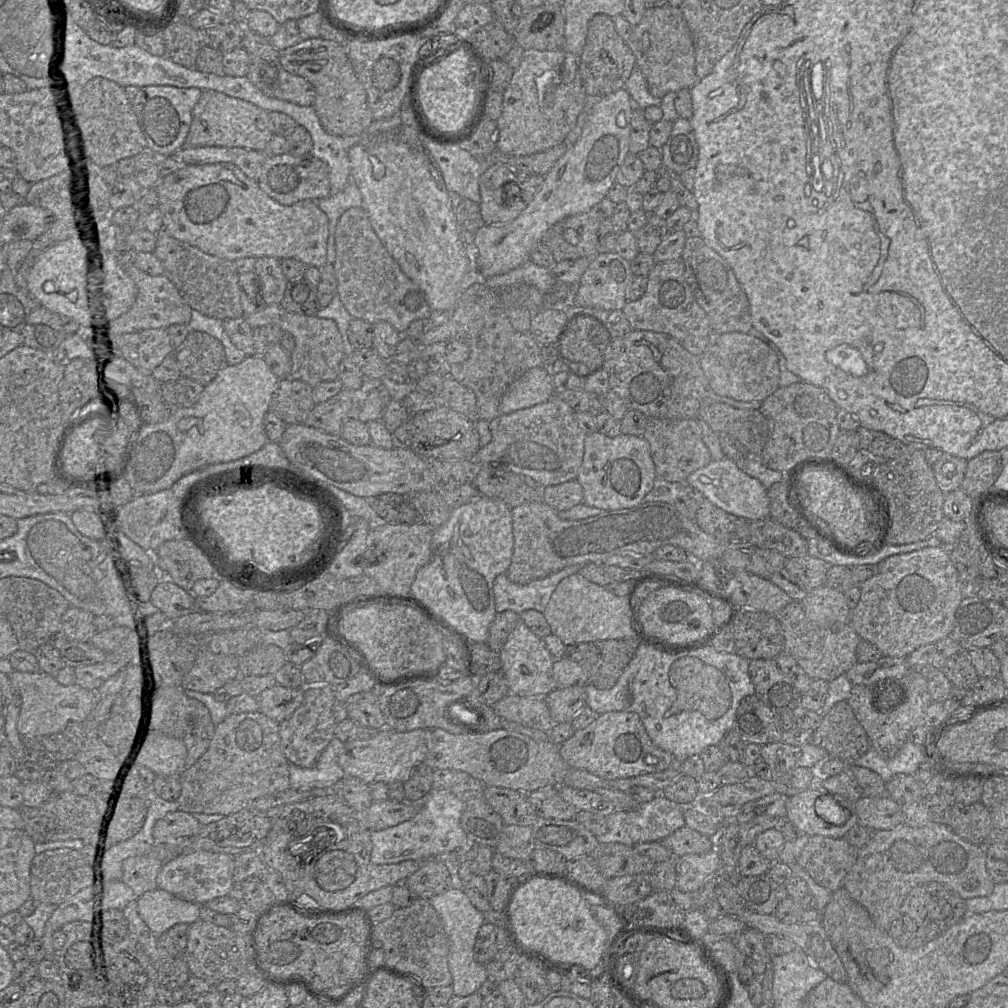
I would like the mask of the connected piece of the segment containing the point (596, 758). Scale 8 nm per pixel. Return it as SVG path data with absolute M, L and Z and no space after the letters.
M611 711L599 714L587 727L558 746L558 752L571 769L581 769L604 780L634 778L641 774L661 772L673 767L672 754L653 744L635 712Z

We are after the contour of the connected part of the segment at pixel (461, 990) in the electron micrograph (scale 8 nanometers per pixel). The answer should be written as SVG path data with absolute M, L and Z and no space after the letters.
M450 888L430 898L429 902L436 910L449 940L449 970L454 995L468 996L478 993L481 985L488 979L485 964L480 964L474 958L476 939L485 923L484 913L471 903L463 889Z

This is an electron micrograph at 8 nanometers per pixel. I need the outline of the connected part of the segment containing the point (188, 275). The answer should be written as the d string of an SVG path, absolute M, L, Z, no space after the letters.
M165 231L156 234L157 243L153 253L161 261L165 276L175 284L192 309L222 321L246 316L240 297L240 273L234 261L206 254Z

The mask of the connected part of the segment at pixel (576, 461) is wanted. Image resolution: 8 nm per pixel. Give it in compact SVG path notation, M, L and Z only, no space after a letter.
M557 396L529 408L500 414L489 422L489 429L491 441L475 455L476 464L492 465L530 477L540 487L576 480L587 434L578 426L574 410Z

